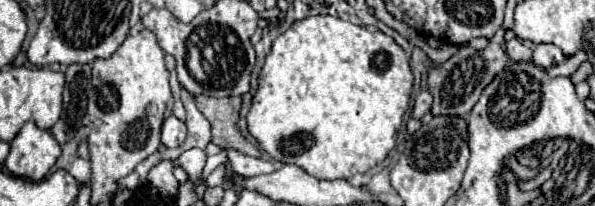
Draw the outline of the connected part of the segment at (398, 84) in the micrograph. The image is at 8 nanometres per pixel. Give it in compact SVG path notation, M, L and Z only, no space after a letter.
M311 16L293 22L287 32L273 40L247 114L247 128L259 146L279 162L301 166L323 180L351 178L381 164L393 150L409 108L411 88L409 60L391 36L335 16Z

